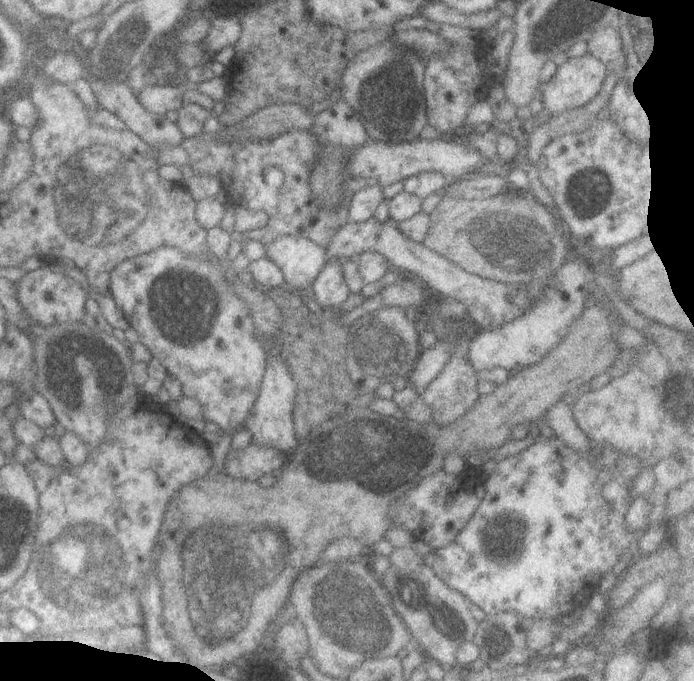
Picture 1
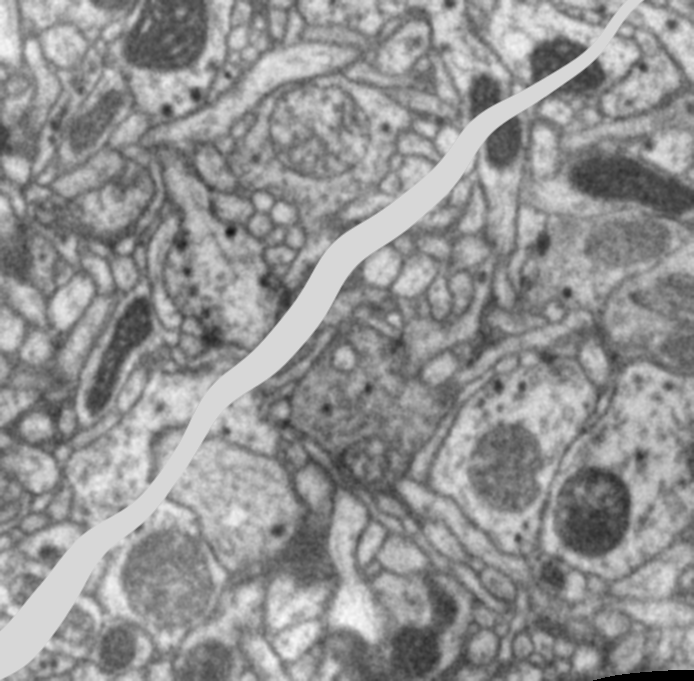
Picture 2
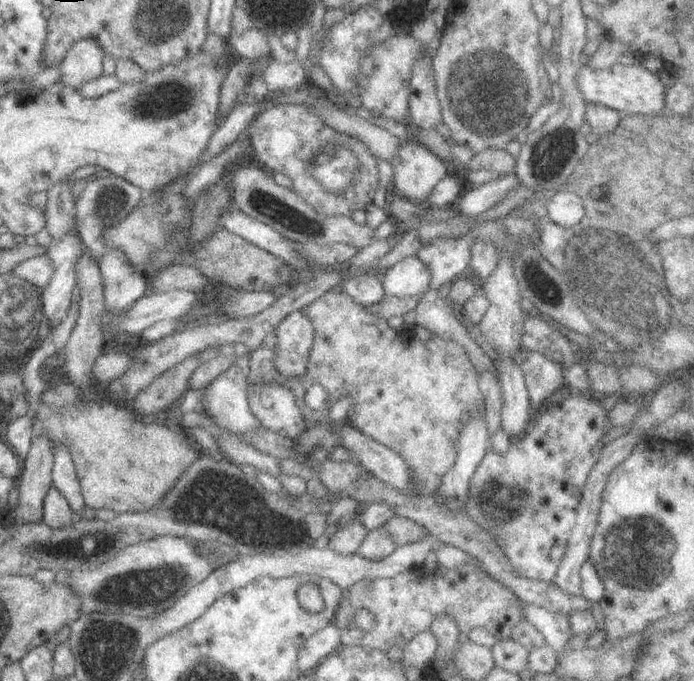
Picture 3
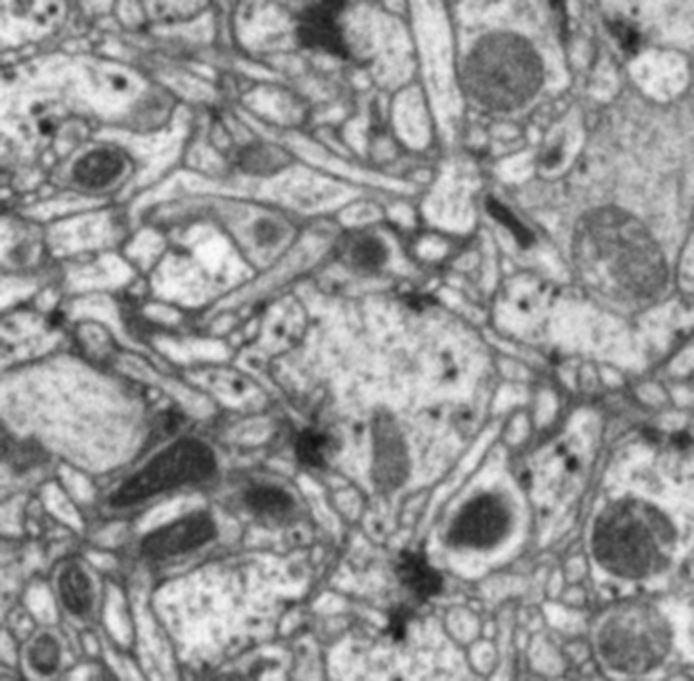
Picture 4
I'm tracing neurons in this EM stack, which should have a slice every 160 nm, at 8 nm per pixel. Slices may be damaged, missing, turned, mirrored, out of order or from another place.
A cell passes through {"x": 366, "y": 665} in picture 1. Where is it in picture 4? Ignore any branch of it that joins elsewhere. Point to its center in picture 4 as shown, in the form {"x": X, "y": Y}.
{"x": 463, "y": 625}

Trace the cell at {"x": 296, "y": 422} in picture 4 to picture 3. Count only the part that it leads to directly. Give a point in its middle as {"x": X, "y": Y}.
{"x": 293, "y": 338}

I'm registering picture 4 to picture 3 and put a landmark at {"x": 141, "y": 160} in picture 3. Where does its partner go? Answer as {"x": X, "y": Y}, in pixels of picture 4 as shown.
{"x": 145, "y": 130}

